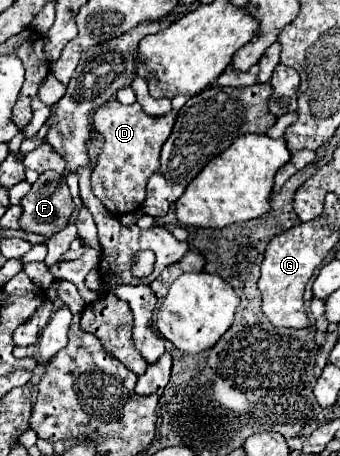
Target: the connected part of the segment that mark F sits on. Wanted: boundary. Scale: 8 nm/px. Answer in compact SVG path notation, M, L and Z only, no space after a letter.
M44 171L20 201L22 217L20 229L26 233L40 233L50 239L68 225L74 209L70 189L62 175Z

